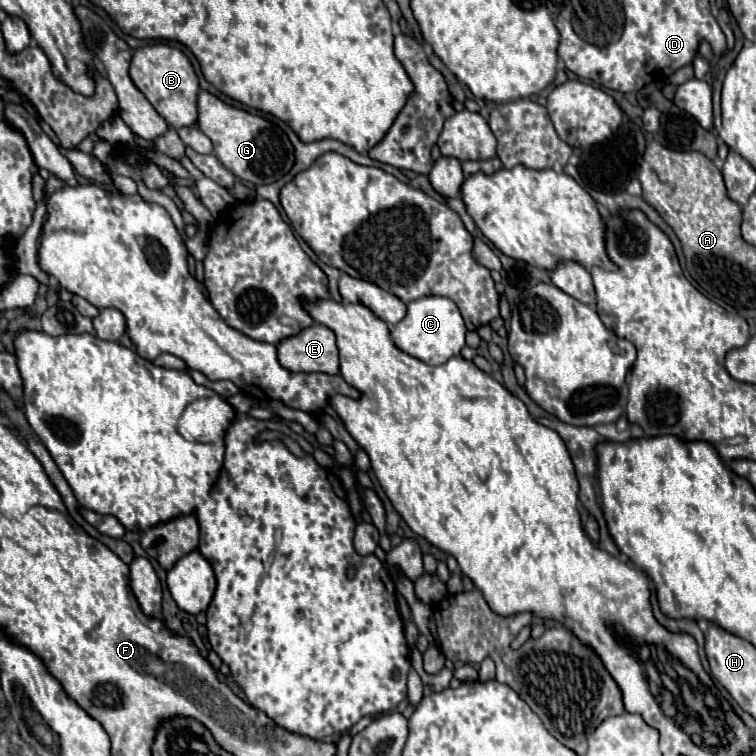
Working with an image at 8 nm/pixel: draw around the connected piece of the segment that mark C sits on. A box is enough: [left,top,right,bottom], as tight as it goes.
[393,297,467,365]

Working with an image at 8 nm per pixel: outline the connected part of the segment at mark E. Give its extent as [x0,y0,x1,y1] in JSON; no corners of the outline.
[277,325,339,375]

